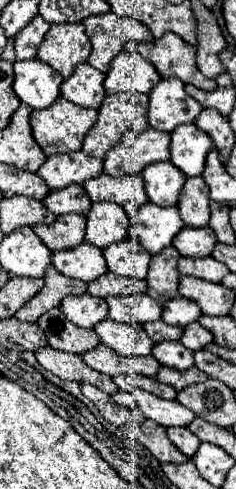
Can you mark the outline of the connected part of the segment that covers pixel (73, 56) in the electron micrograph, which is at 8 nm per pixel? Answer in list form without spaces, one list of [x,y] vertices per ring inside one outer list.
[[[81,22],[51,24],[37,58],[53,66],[63,78],[69,78],[77,64],[85,62],[91,54],[91,42]]]

